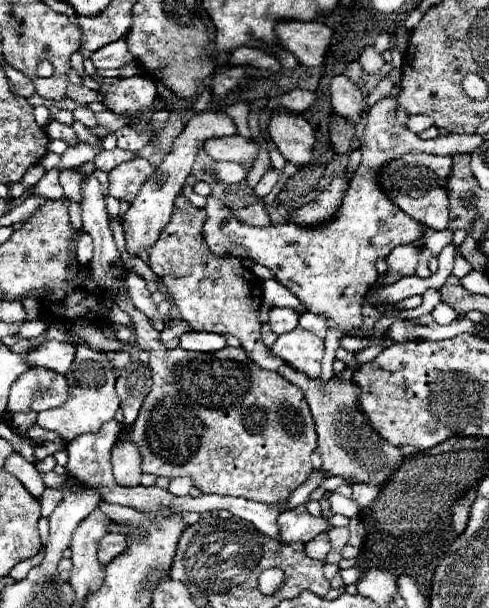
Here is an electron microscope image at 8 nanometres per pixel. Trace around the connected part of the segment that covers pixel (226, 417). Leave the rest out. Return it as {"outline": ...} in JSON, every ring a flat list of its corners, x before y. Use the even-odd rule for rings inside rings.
{"outline":[[87,176,83,180,83,202,81,202,81,210,83,210,83,228,85,232,93,238,93,244,95,244,95,250,93,250,93,260,89,262,89,276,91,280,103,288,105,292,109,292,117,306,127,312,131,316,131,330,135,332,135,338,137,338,137,346,145,352,149,352,149,366,151,366,151,372,153,372,153,386,151,386,151,392,147,394,141,410,139,410,139,416,133,424,133,430,131,430,131,442,135,442,143,454,143,472,151,472,155,476,167,476,167,478,177,478,177,476,189,476,193,478,193,484,197,488,201,488,205,494,221,494,221,496,241,496,241,498,247,498,247,500,255,500,255,502,265,502,265,504,275,504,283,498,287,498,297,486,301,486,309,472,311,472,311,452,317,448,317,434,315,434,315,424,313,424,313,418,311,418,311,412,309,412,309,406,303,398,303,392,291,384,289,380,285,380,279,372,273,372,273,370,265,370,257,364,253,364,247,356,247,352,243,348,223,348,223,350,217,350,217,352,189,352,189,350,183,350,183,348,175,348,175,350,167,350,163,348,161,340,159,340,159,334,157,330,151,326,151,320,135,308,135,304,131,302,131,296,127,294,127,270,125,266,119,262,119,252,117,252,117,246,115,246,115,240,113,240,113,234,111,234,111,228,109,228,109,222,107,222,107,210,105,210,105,200,103,200,103,188,101,188,101,182,95,178,95,176],[283,410,289,412,289,416,283,416]]}

